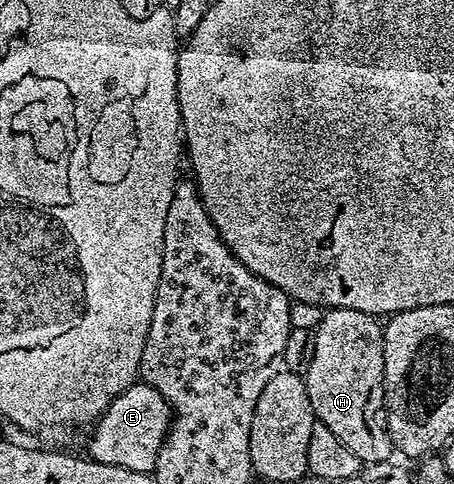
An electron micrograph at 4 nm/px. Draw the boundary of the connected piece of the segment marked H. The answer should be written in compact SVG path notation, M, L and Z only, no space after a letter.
M349 308L327 309L321 315L318 326L314 330L314 358L310 358L310 366L308 371L304 373L303 378L306 394L310 398L313 417L319 423L324 424L326 430L330 430L330 434L334 434L334 438L338 438L338 442L342 442L342 446L346 446L346 450L350 450L350 454L354 454L354 458L360 460L361 465L386 464L393 459L392 439L388 433L388 426L384 422L384 330L381 321L377 317L366 314L362 310L350 310Z

